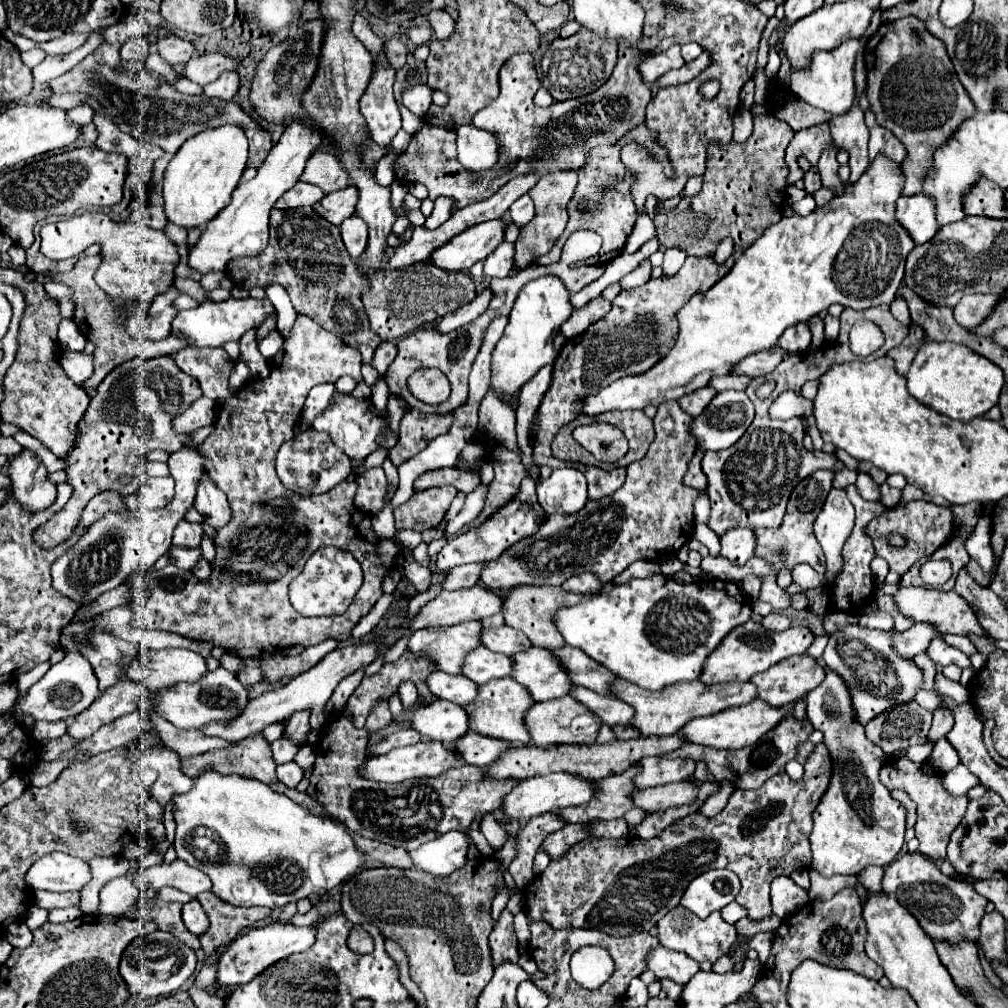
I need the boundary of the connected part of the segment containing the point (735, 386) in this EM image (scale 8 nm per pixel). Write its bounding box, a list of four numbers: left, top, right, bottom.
[709,376,751,390]

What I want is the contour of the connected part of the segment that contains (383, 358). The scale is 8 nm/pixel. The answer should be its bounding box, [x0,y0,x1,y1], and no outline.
[371,342,397,374]

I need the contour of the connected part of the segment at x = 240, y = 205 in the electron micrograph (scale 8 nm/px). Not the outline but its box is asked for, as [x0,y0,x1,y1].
[187,122,321,272]

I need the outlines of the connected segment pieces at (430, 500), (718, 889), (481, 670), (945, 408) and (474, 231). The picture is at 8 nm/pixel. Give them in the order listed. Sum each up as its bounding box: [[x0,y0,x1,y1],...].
[[395,486,455,532],[681,870,739,918],[461,646,511,684],[905,340,1005,422],[429,220,503,272]]

